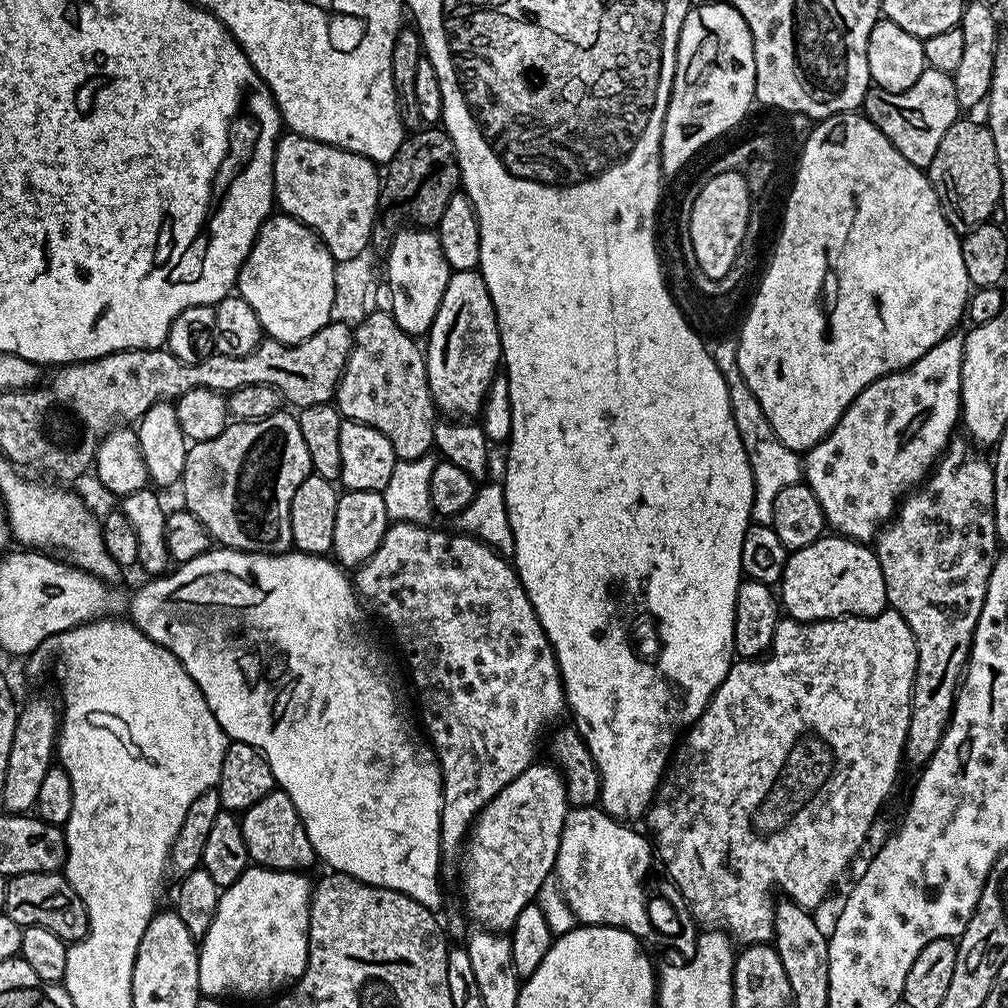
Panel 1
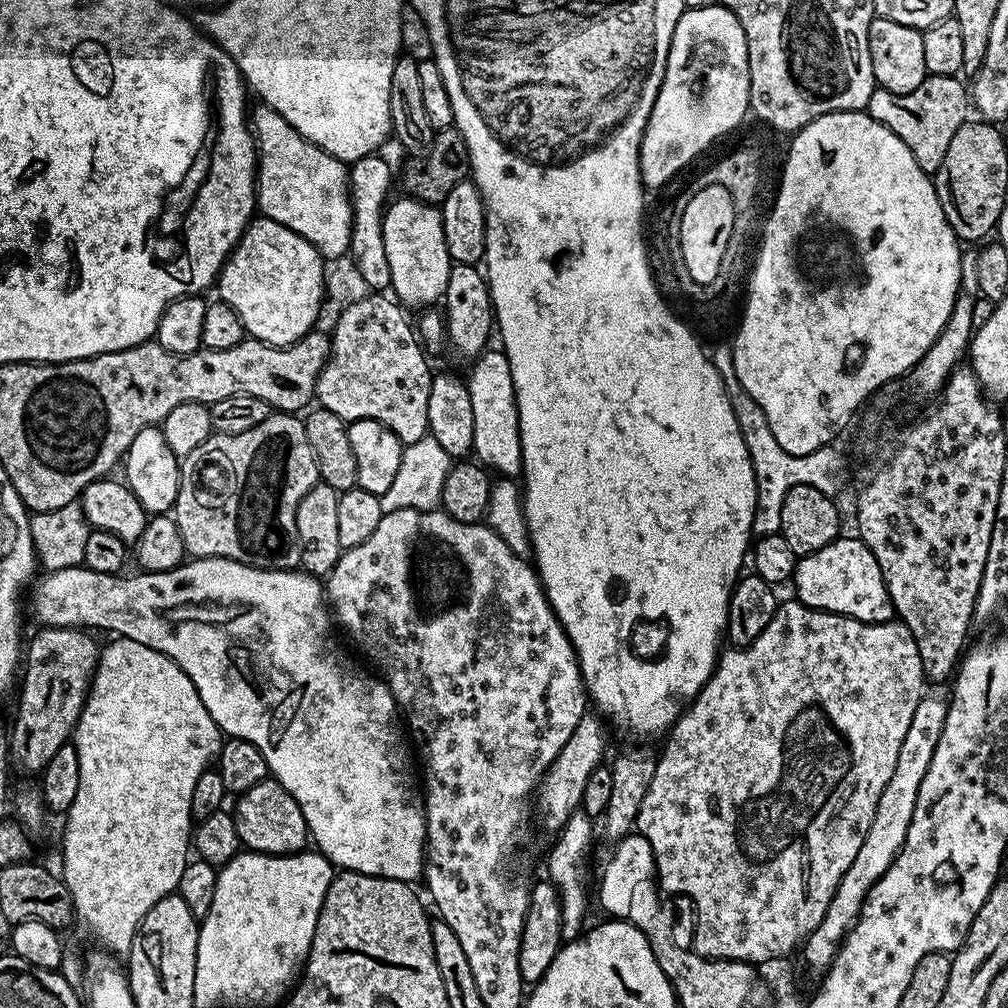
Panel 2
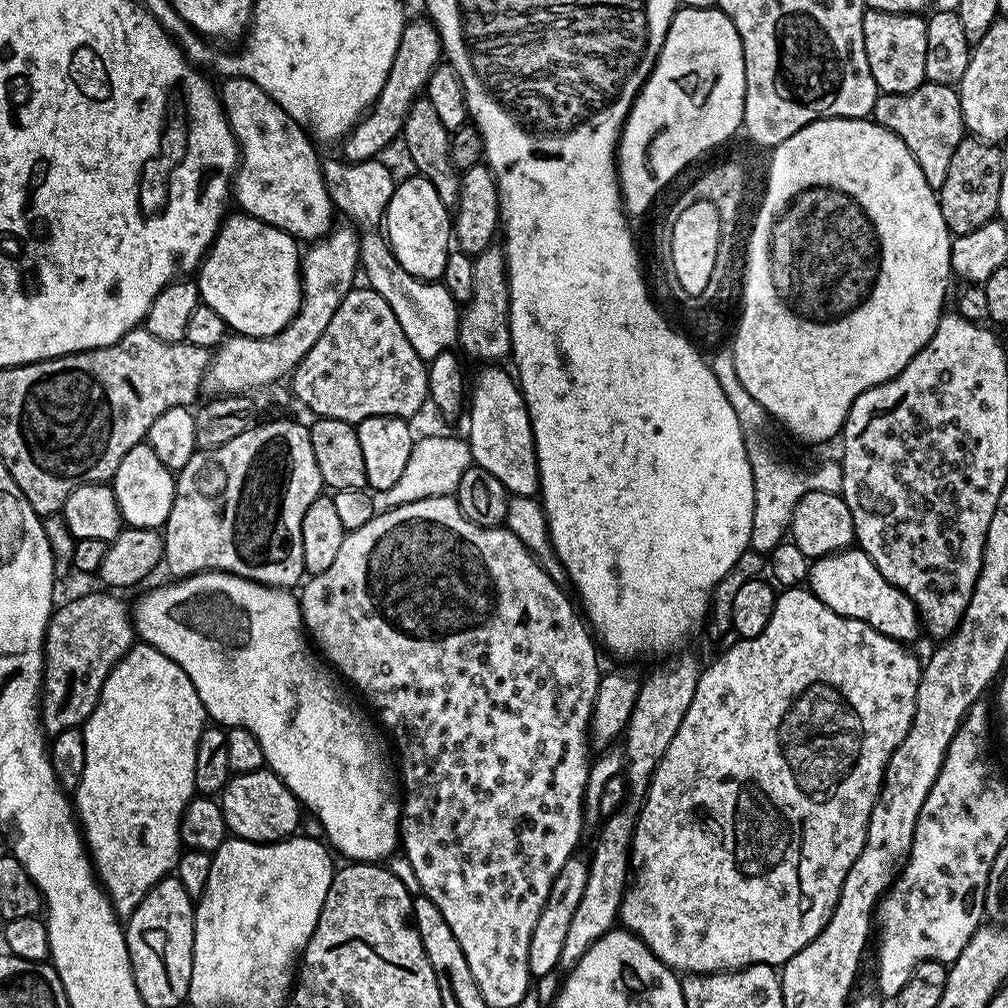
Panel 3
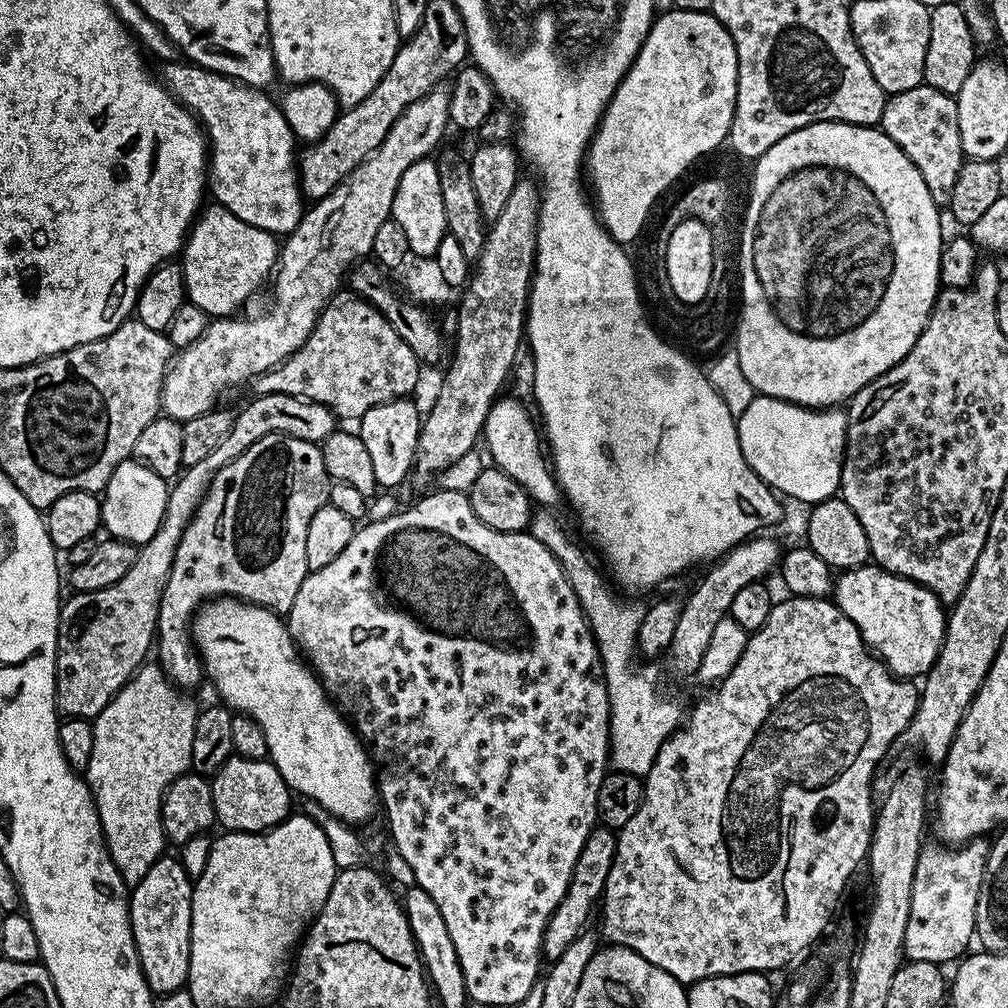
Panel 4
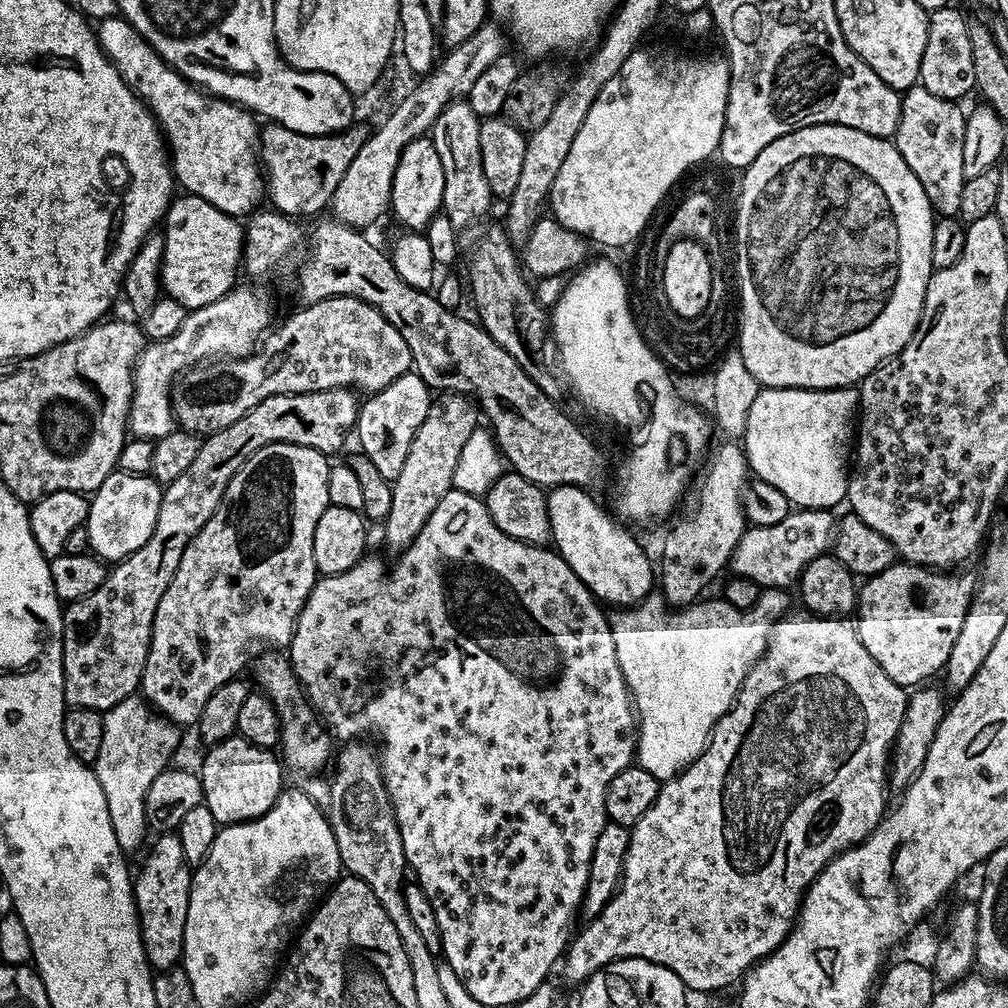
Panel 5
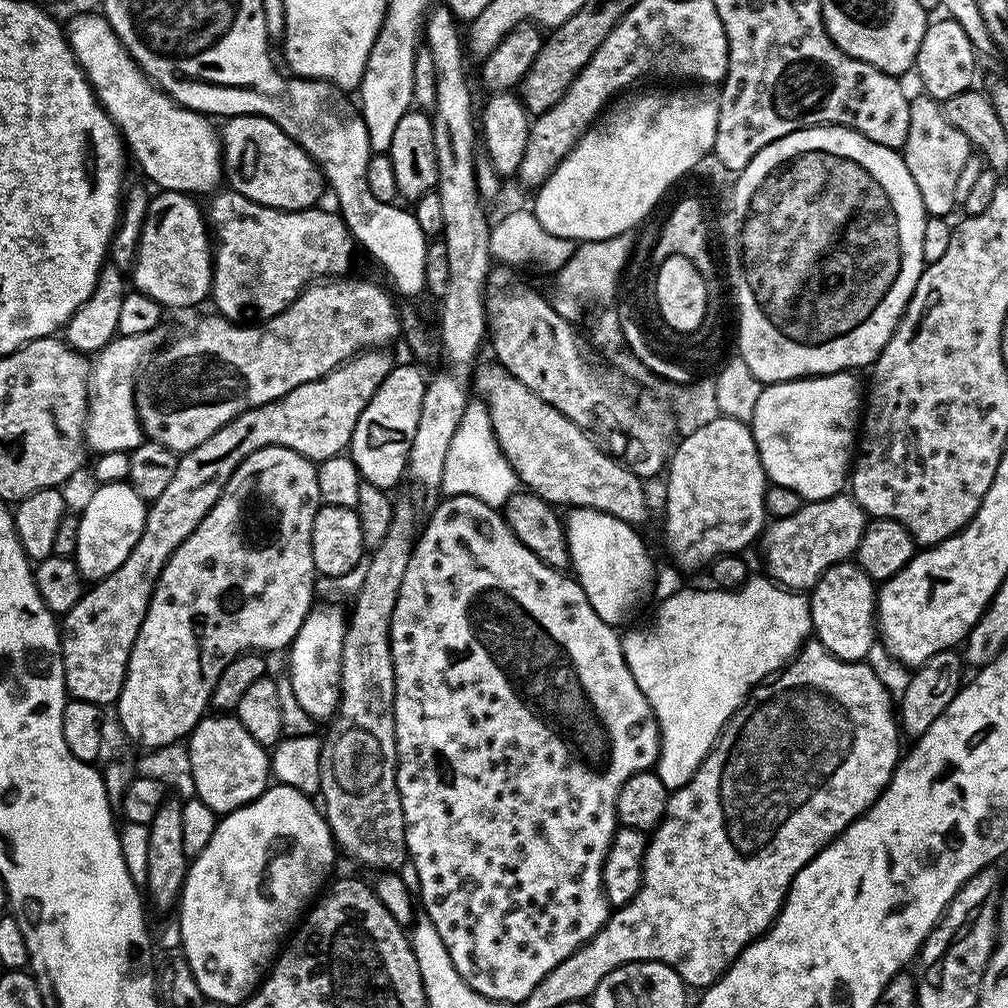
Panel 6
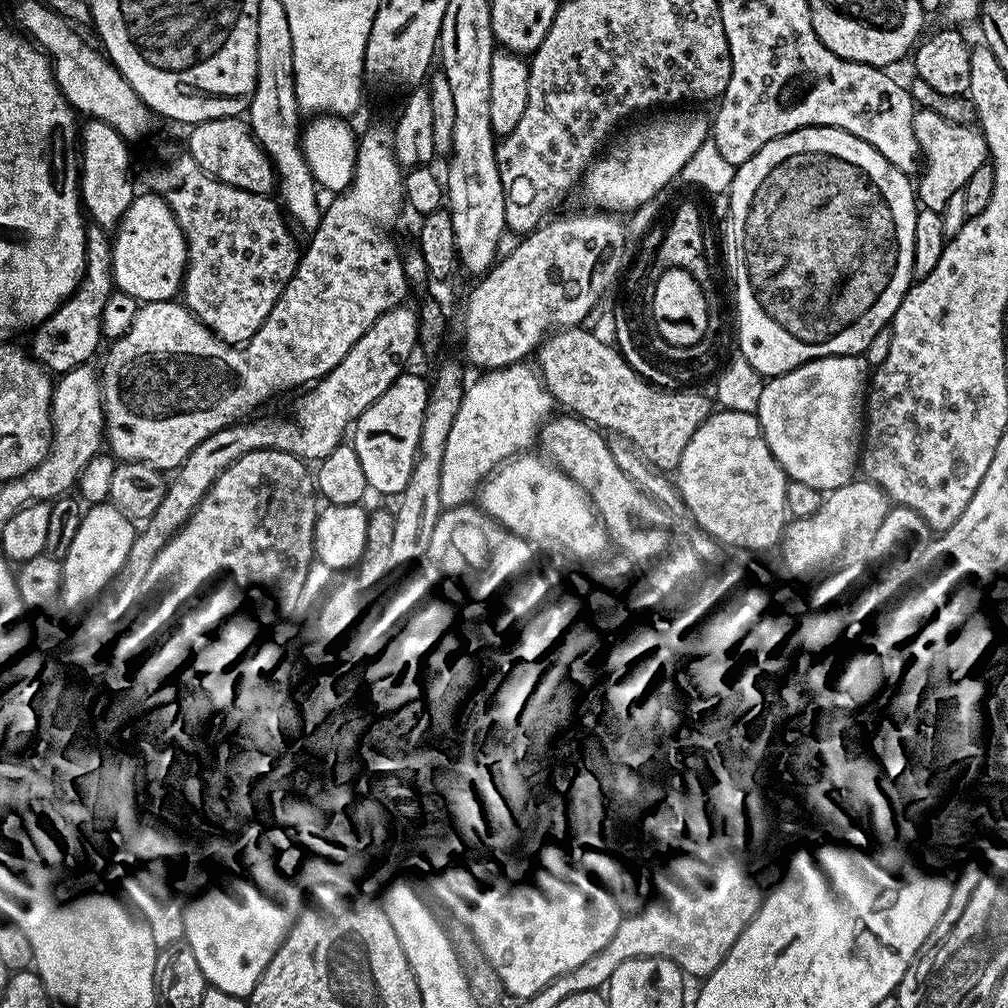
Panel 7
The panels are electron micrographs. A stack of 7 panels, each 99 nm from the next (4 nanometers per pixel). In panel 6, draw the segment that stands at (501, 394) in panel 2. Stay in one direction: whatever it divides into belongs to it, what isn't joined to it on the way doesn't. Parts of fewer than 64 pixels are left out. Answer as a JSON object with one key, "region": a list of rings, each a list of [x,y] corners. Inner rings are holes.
{"region":[[[572,508],[569,513],[569,516],[566,516],[565,532],[567,534],[569,563],[573,573],[575,574],[574,578],[582,586],[587,600],[590,602],[591,606],[594,607],[594,612],[607,624],[618,626],[620,625],[619,623],[627,616],[629,610],[634,609],[635,606],[651,592],[654,584],[654,564],[652,562],[652,558],[641,536],[637,533],[639,531],[633,525],[622,522],[620,518],[614,518],[613,515],[606,514],[604,511],[594,510],[593,508]]]}

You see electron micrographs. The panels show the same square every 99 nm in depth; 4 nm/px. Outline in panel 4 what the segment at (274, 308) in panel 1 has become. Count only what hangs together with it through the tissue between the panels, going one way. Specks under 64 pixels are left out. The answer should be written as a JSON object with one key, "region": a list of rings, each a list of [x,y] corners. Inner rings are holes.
{"region":[[[212,202],[197,215],[185,239],[183,256],[187,299],[209,317],[228,318],[263,284],[265,287],[269,283],[278,259],[278,240],[273,233],[250,226],[250,222],[242,222],[242,218]]]}

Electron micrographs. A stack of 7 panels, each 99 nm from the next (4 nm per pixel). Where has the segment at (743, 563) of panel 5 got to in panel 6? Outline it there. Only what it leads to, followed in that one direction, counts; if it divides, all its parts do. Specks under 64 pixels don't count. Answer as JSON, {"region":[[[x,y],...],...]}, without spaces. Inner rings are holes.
{"region":[[[848,494],[801,503],[797,512],[781,520],[773,519],[762,533],[767,575],[776,583],[793,590],[815,588],[830,566],[855,557],[856,547],[868,521],[862,506],[858,506],[858,502]]]}

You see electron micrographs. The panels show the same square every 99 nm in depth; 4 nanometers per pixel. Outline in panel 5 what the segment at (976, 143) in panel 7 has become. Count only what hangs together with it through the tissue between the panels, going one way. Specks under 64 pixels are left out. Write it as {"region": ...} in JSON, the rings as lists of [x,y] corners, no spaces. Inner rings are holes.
{"region":[[[913,86],[903,93],[900,97],[900,117],[894,143],[906,166],[922,182],[922,190],[926,190],[926,198],[930,202],[933,213],[937,217],[955,216],[959,217],[960,207],[962,206],[962,186],[964,185],[964,163],[962,162],[962,142],[966,134],[965,109],[960,109],[961,105],[954,100],[938,98],[938,94],[930,94],[930,90]]]}

